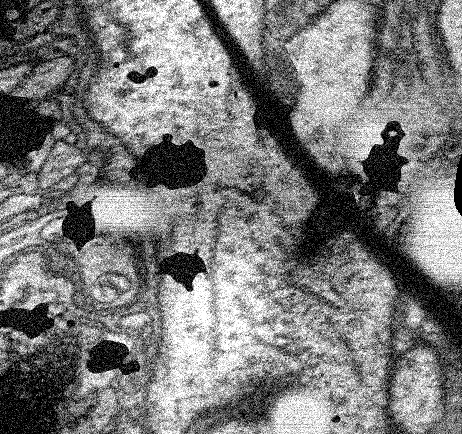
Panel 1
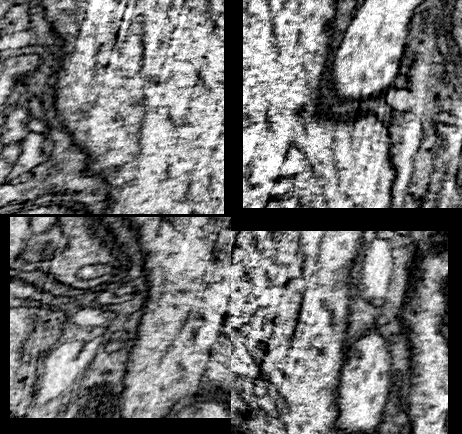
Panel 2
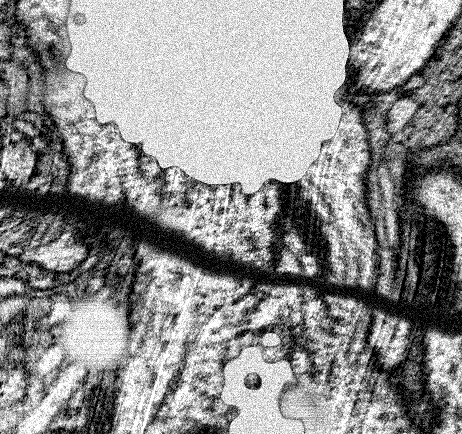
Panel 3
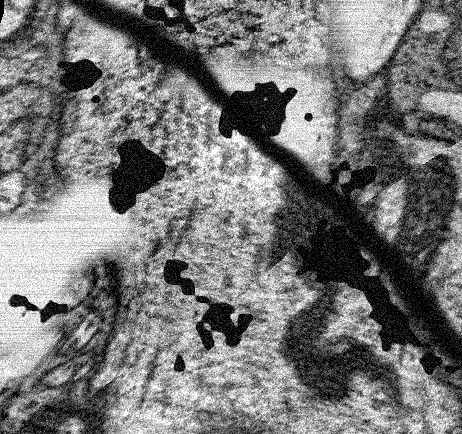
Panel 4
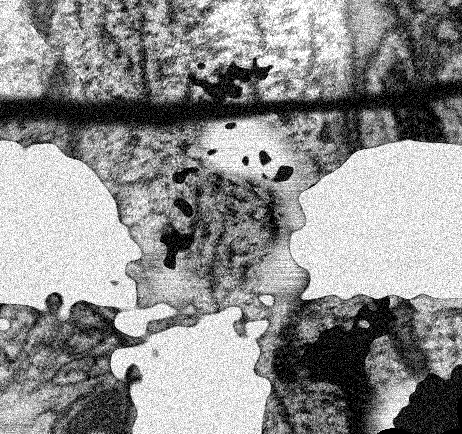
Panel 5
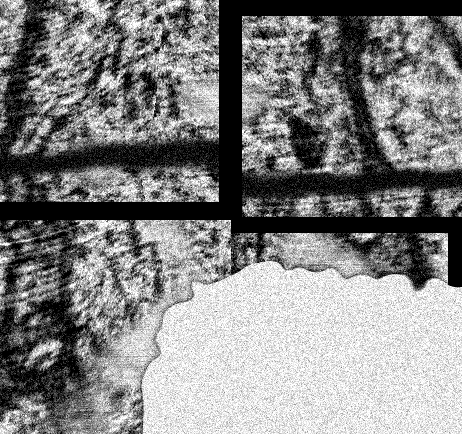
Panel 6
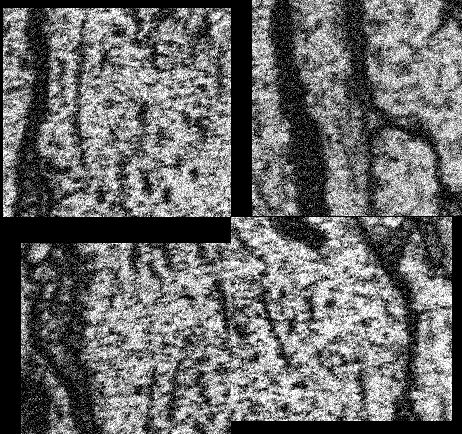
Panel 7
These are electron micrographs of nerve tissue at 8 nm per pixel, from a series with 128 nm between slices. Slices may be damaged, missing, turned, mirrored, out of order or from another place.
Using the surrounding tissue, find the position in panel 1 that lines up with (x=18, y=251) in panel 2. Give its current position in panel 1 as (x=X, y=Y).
(x=34, y=266)

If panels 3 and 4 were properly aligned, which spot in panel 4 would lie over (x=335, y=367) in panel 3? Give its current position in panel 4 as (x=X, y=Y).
(x=359, y=358)

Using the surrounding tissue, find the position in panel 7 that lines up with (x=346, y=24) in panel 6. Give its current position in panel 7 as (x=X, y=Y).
(x=358, y=9)

